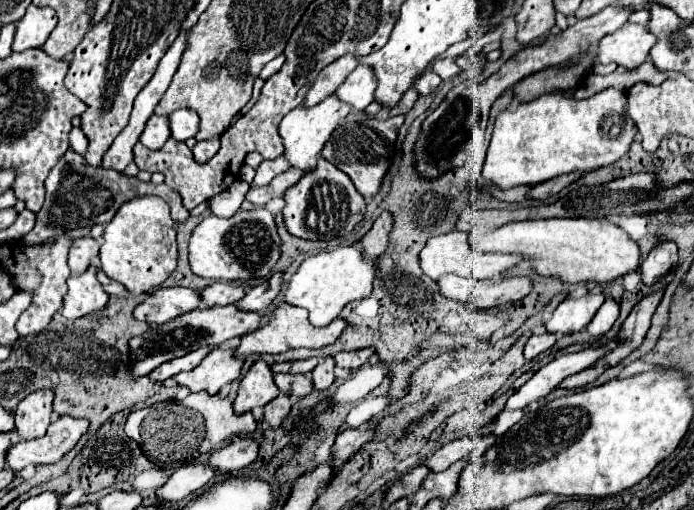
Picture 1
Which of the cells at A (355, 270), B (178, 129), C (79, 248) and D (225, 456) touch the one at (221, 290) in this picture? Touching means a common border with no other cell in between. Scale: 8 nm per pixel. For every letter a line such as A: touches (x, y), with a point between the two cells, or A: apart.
A: apart
B: apart
C: apart
D: apart

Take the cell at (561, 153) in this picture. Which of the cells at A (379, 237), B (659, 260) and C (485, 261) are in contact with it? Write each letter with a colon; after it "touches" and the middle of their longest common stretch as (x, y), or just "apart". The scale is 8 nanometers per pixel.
A: apart
B: apart
C: apart

